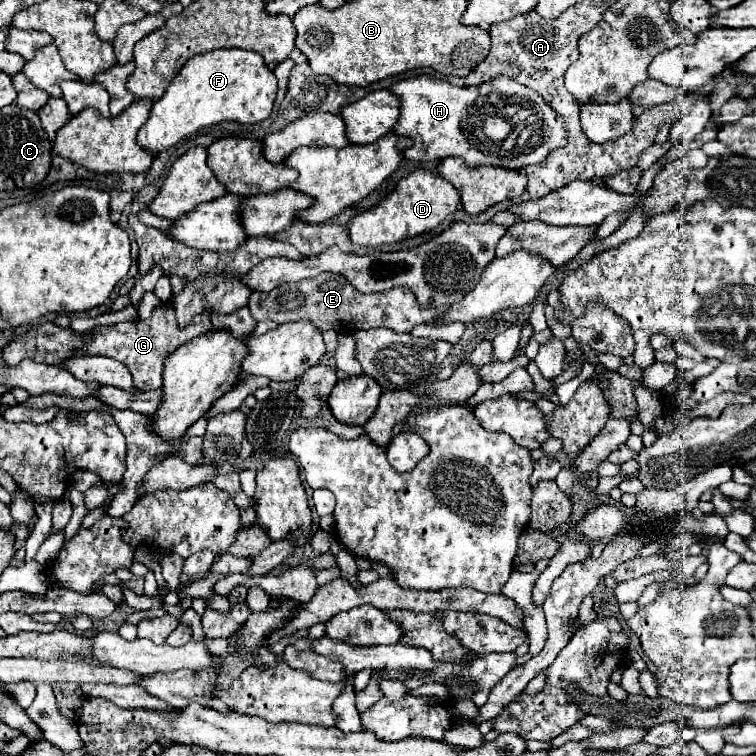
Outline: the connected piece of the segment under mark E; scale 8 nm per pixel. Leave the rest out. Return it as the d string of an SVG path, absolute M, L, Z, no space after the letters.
M323 273L311 279L303 279L297 283L283 283L271 293L253 291L247 303L255 321L271 319L275 323L289 323L297 319L307 319L315 323L321 331L335 329L335 331L359 331L359 329L375 329L387 327L397 333L411 331L419 323L431 323L439 317L437 309L419 307L415 295L407 287L393 287L391 291L381 293L359 293L343 275L339 273Z

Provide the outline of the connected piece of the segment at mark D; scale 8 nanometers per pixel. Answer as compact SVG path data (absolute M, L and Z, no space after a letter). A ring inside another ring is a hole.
M417 169L405 175L395 187L395 191L389 197L385 197L379 205L357 215L349 225L349 237L353 243L363 247L379 247L403 239L413 239L421 233L433 231L447 215L459 209L459 203L459 191L449 181L427 169Z

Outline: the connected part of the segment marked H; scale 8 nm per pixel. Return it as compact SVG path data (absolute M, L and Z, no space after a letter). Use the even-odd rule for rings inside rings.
M419 75L395 83L391 91L401 97L401 115L393 131L397 135L405 135L413 139L413 145L403 153L405 159L411 161L437 161L445 157L461 157L465 165L471 169L493 165L493 167L519 171L527 165L541 163L547 155L551 155L551 151L567 143L567 129L563 117L537 91L523 87L521 83L515 83L505 75L475 87L455 87L431 75ZM489 135L507 135L507 137L495 141Z

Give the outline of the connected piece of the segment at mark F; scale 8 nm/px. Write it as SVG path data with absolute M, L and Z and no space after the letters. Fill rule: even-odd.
M215 49L211 53L195 55L185 63L185 67L179 71L179 75L171 81L165 95L153 103L151 115L147 123L137 133L137 145L145 151L157 155L181 139L185 139L191 133L197 133L205 127L217 125L221 121L237 121L237 123L259 123L271 115L273 101L277 95L277 79L273 71L263 63L263 57L255 51L247 49Z

